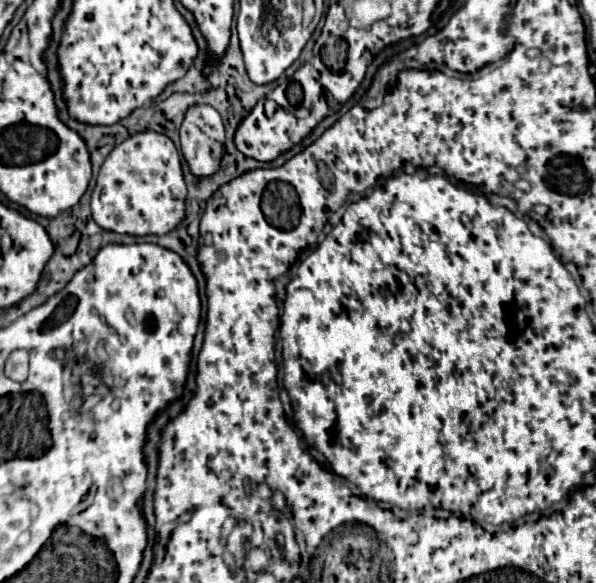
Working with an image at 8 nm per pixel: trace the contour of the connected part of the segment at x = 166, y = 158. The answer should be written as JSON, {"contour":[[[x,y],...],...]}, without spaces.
{"contour":[[[147,130],[137,132],[111,150],[91,195],[92,218],[105,230],[119,234],[157,234],[171,232],[185,216],[187,186],[175,144],[165,134]]]}

